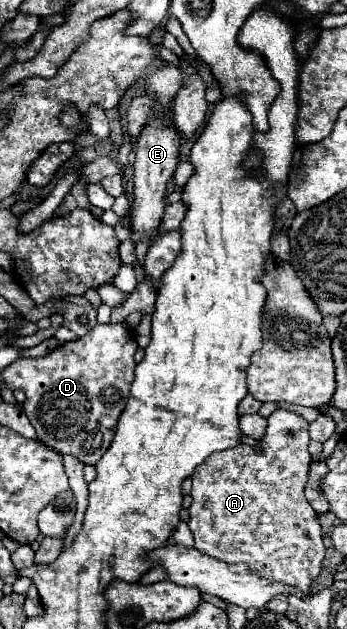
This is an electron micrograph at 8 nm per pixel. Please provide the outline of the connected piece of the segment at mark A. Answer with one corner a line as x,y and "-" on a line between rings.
274,410
268,416
266,436
260,440
260,448
238,444
226,452
214,452
192,476
192,506
190,506
190,530
196,540
196,548
226,564
246,562
262,578
280,580
300,590
310,590
312,580
318,576
324,560
322,528
318,514
304,500
304,486
308,482
308,468
312,456
308,452
308,422
292,410

